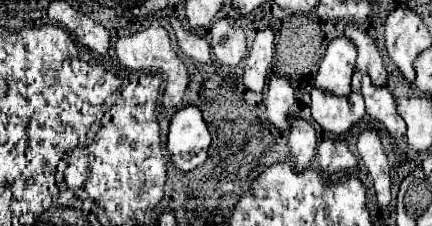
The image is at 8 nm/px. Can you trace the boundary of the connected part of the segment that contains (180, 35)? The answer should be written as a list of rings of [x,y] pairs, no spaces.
[[[169,18],[171,20],[171,26],[175,30],[175,36],[177,36],[177,44],[181,48],[181,52],[191,58],[193,62],[197,64],[203,64],[203,62],[209,62],[209,42],[207,38],[201,38],[189,30],[183,28],[183,24],[177,20],[177,18]]]

